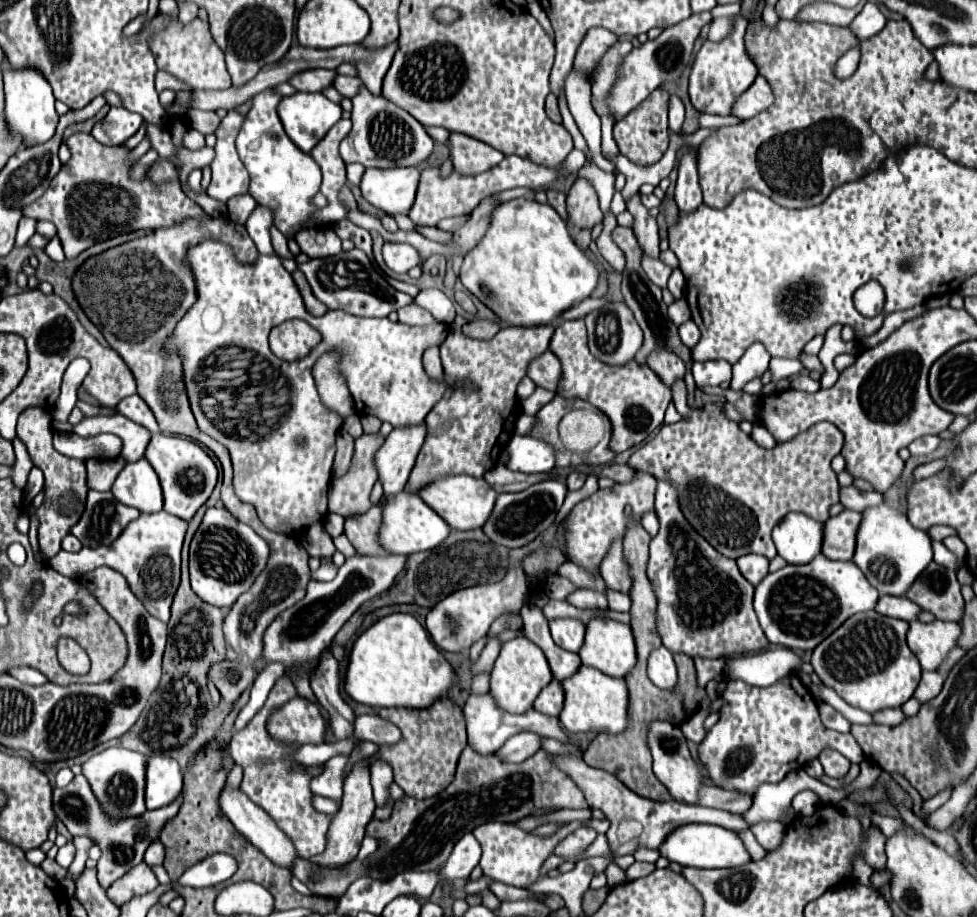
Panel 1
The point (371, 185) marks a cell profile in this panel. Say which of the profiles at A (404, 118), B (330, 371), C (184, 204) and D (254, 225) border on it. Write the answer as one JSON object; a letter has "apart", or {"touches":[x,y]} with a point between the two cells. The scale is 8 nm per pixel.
{"A":{"touches":[392,167]},"B":"apart","C":"apart","D":"apart"}

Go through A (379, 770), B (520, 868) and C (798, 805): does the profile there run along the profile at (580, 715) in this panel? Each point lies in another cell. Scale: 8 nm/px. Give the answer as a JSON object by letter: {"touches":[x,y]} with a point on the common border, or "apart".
{"A":"apart","B":"apart","C":"apart"}

